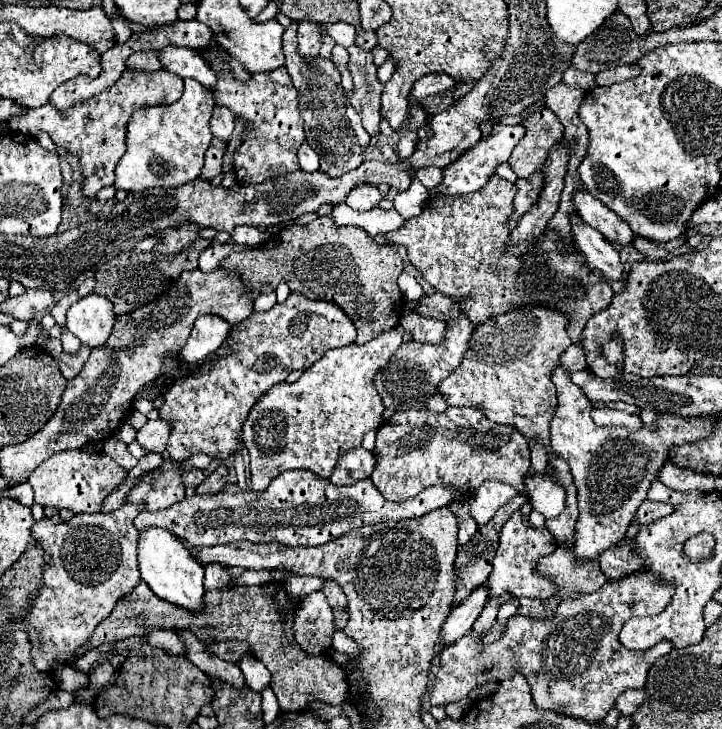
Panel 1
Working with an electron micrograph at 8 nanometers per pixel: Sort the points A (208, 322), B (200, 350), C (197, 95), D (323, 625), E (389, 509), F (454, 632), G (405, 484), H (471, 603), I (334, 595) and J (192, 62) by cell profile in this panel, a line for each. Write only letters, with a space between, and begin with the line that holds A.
A B
C
D
E
F H
G
I
J

